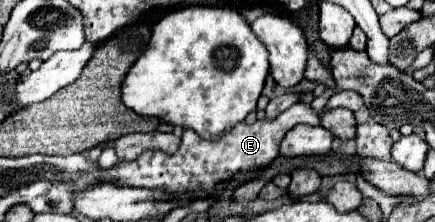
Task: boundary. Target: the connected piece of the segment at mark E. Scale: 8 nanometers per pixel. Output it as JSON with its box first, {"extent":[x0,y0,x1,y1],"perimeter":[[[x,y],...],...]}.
{"extent":[107,90,363,192],"perimeter":[[[351,90],[347,92],[335,92],[323,110],[313,110],[309,104],[293,104],[285,112],[281,112],[275,120],[257,120],[255,124],[239,122],[231,132],[227,132],[219,140],[203,140],[193,130],[185,130],[181,138],[181,146],[173,156],[167,156],[159,150],[145,150],[135,162],[119,162],[115,168],[107,170],[107,174],[113,178],[111,182],[117,186],[137,186],[137,188],[161,188],[167,192],[209,192],[213,186],[241,170],[247,170],[251,166],[263,166],[273,162],[279,156],[279,142],[297,124],[309,124],[319,126],[321,114],[335,108],[349,108],[359,110],[363,108],[363,98]]]}

